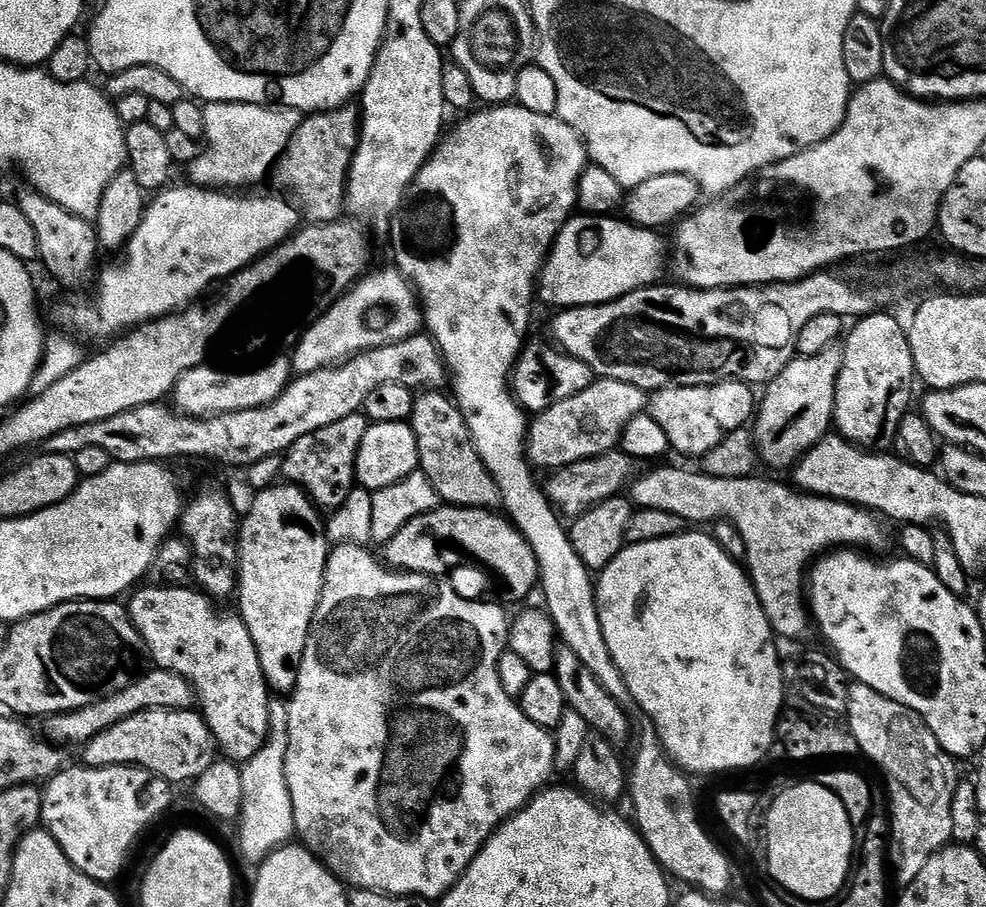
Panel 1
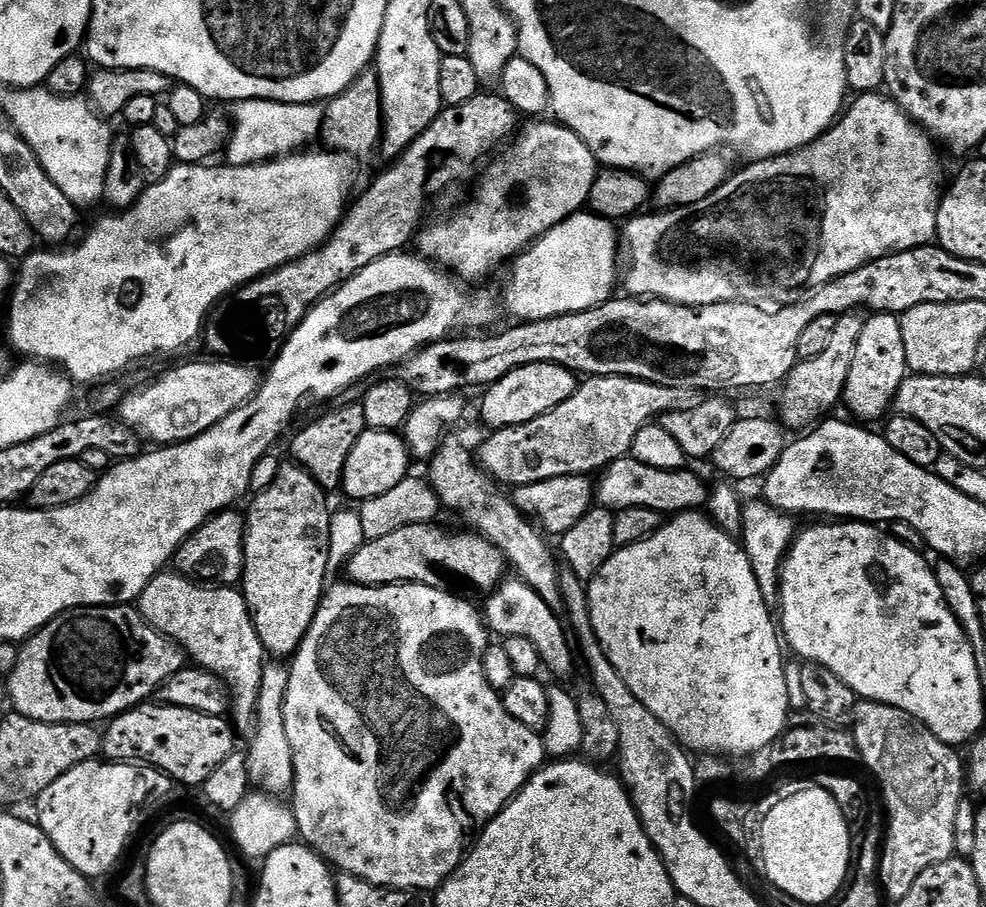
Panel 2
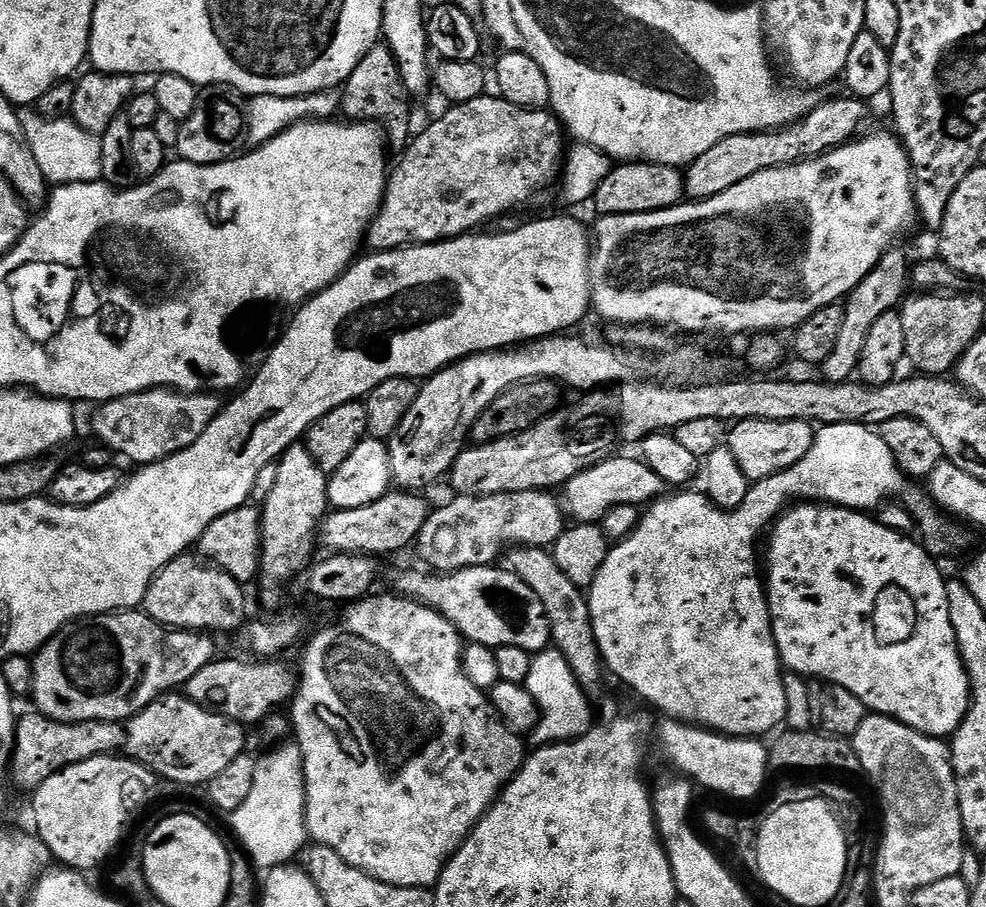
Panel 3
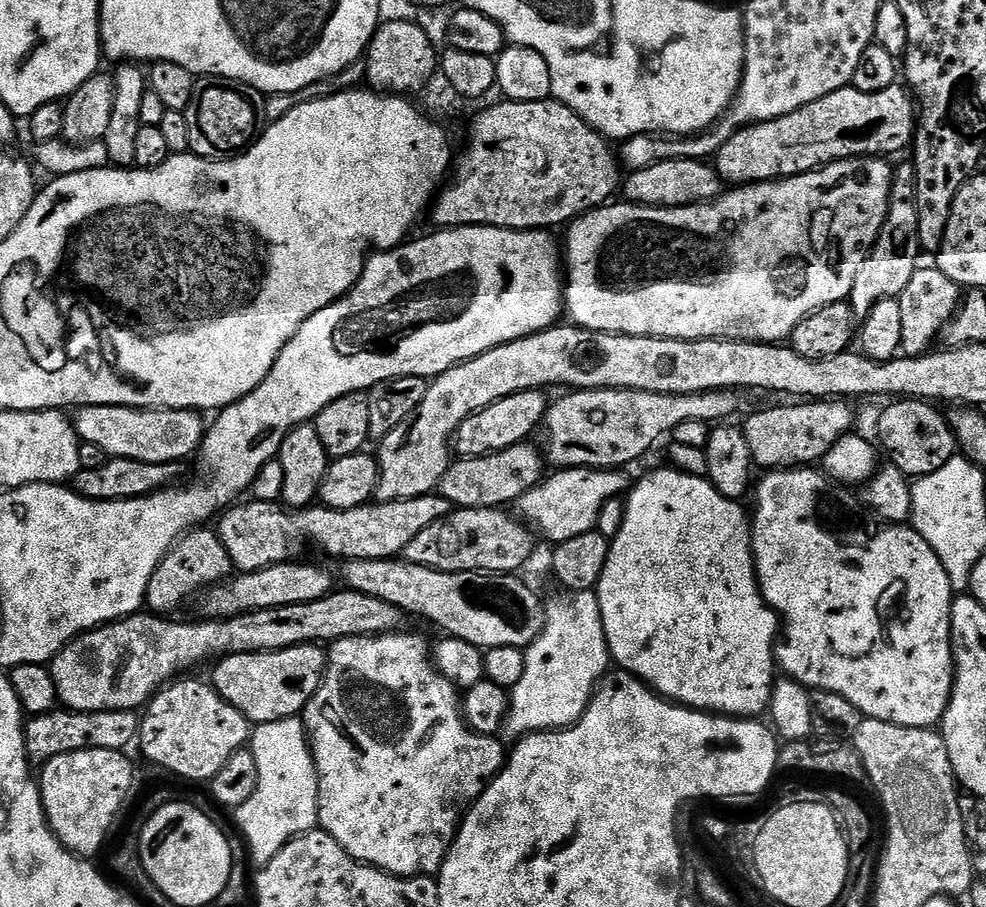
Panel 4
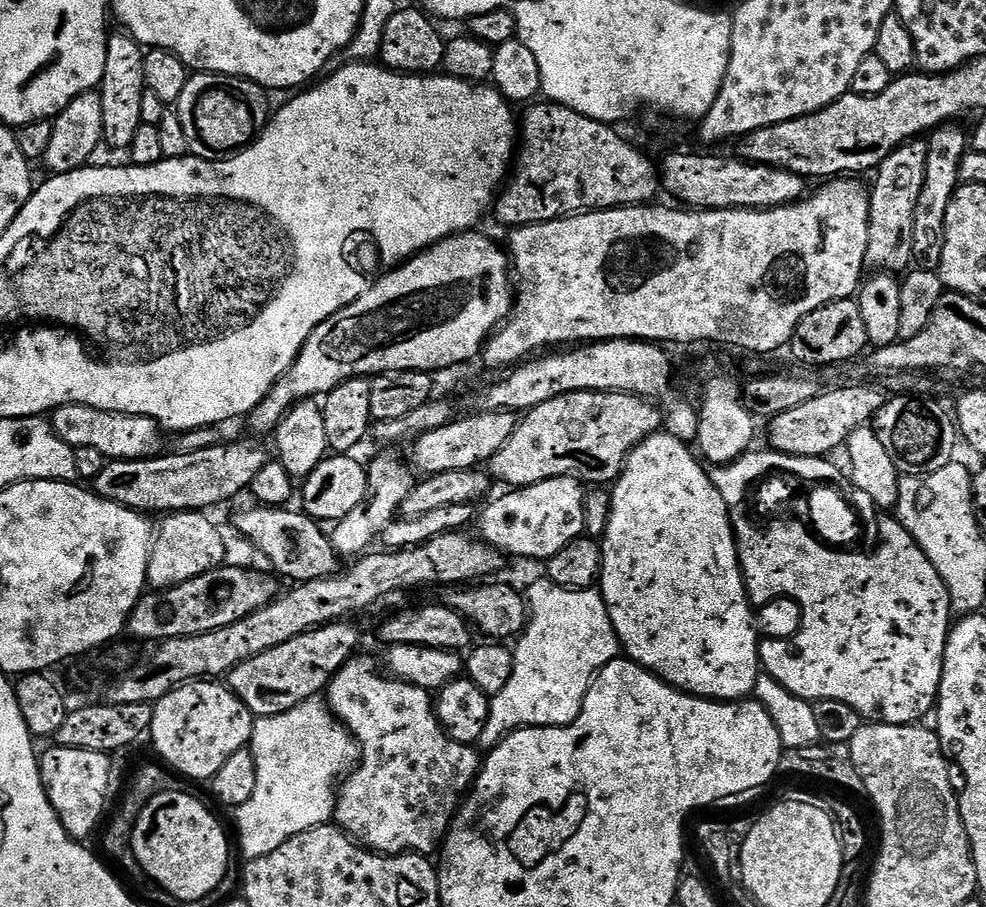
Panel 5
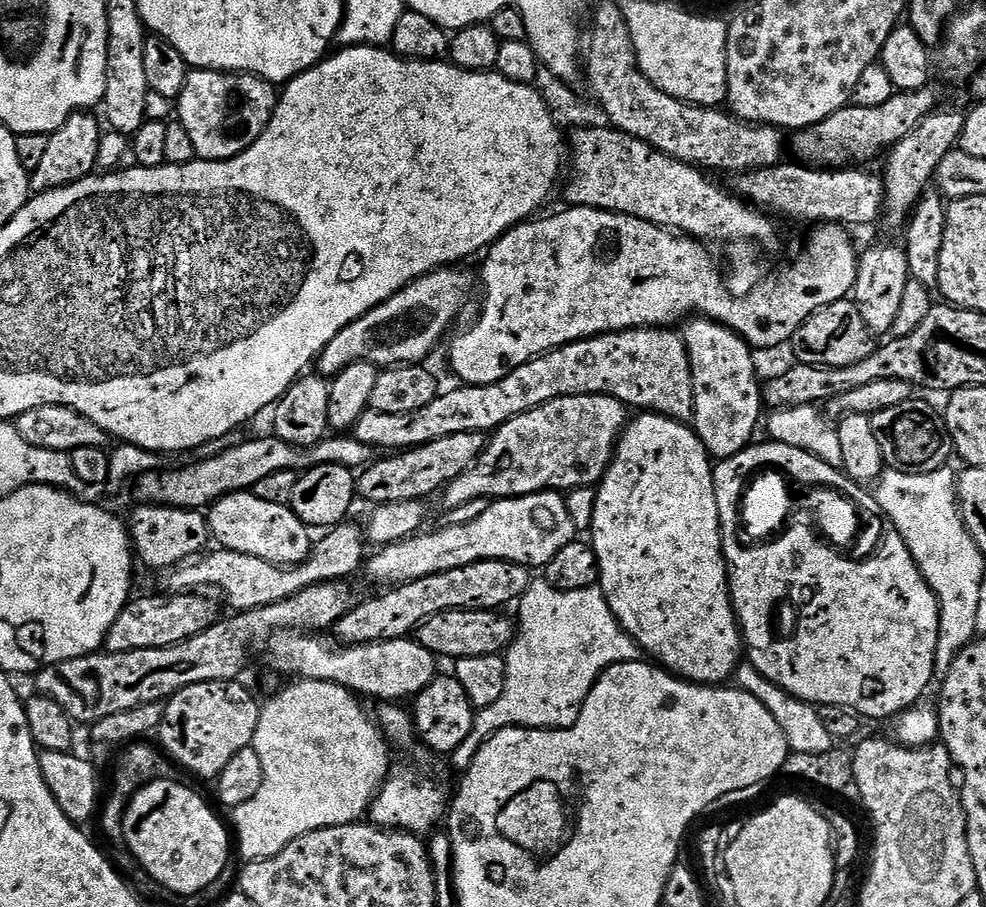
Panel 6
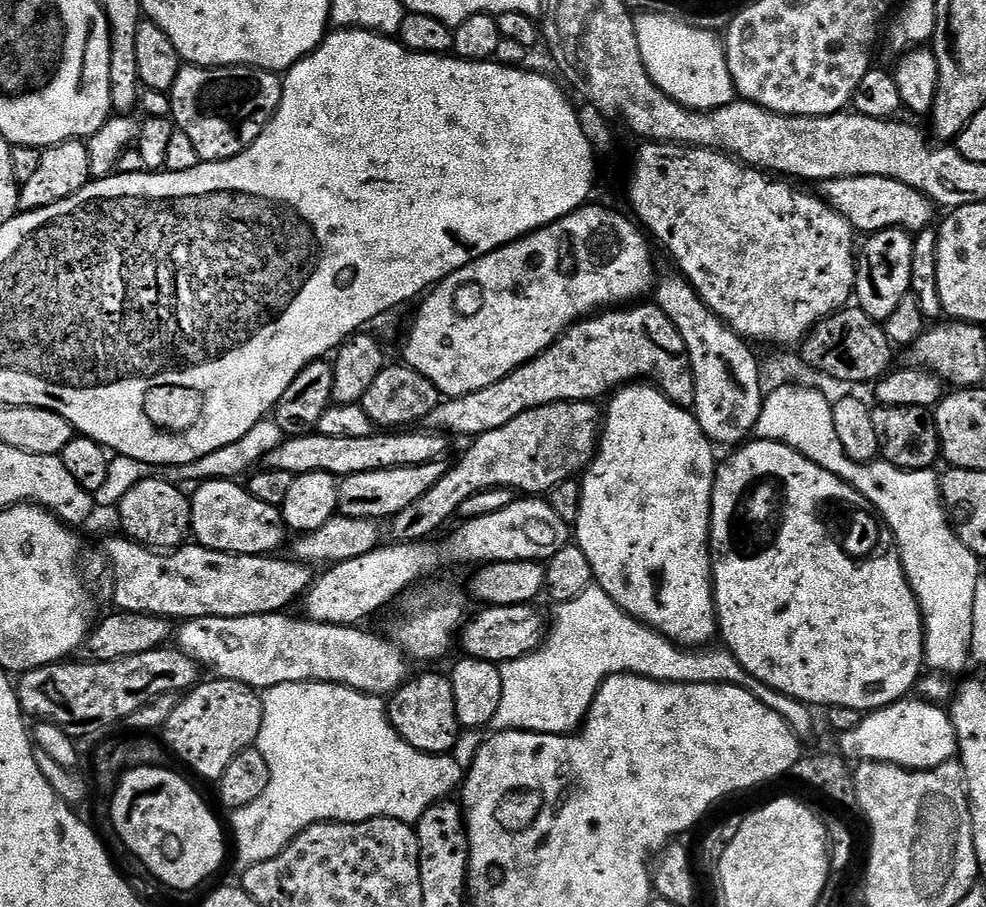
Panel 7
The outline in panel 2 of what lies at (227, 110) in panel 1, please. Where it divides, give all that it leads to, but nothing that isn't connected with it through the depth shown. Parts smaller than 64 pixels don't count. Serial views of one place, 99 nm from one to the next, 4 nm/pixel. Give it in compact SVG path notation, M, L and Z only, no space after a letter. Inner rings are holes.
M237 100L231 105L230 135L226 140L227 163L267 164L269 160L279 160L281 156L290 156L307 149L312 139L319 137L324 130L324 104L283 104L277 100Z

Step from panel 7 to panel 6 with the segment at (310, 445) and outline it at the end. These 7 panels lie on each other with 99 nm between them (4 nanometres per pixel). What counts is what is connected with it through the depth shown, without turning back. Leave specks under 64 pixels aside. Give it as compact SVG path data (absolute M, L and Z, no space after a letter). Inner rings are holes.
M268 434L268 436L258 437L257 440L244 440L241 444L240 441L233 443L232 447L214 454L206 460L191 462L192 464L186 465L185 468L168 466L158 472L147 472L135 477L134 485L136 484L136 496L140 504L170 504L173 508L204 510L215 504L217 500L221 500L222 497L230 495L231 492L249 491L255 484L262 482L262 478L266 478L270 474L278 474L278 470L290 470L297 474L303 474L310 468L330 466L331 464L346 466L353 470L363 470L373 463L373 460L374 449L358 442L355 435L352 434L332 434L309 448L297 448L296 445L278 438L275 434Z

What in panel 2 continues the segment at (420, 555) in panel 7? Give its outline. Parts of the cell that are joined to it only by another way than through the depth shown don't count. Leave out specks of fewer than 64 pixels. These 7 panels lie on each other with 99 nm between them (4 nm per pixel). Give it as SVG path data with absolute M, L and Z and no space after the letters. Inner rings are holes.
M633 458L615 460L613 464L603 469L599 477L601 478L600 484L598 480L599 503L609 510L642 506L661 514L679 514L703 509L710 495L709 489L707 487L704 489L703 482L688 471L656 469Z

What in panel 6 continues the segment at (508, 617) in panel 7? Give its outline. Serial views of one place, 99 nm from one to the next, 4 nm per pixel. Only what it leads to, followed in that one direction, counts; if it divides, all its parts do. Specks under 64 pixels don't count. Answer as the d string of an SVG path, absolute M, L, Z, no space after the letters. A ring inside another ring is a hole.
M446 610L442 614L434 614L421 628L417 628L414 639L426 650L437 656L444 656L449 662L462 658L482 658L482 654L501 655L515 640L517 625L504 617L500 610L487 612L486 610Z

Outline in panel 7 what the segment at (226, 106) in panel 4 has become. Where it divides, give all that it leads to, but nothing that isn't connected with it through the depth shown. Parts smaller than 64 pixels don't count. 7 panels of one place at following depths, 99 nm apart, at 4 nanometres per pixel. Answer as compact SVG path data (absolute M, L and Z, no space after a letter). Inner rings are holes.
M184 66L170 93L171 119L194 142L201 161L229 160L242 155L262 134L278 110L283 89L281 77L264 68Z

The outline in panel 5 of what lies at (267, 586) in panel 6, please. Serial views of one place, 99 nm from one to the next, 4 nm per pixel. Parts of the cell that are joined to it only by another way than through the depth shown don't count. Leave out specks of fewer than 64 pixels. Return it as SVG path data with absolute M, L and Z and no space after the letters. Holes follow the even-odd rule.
M384 450L381 456L376 456L372 461L367 461L368 469L368 498L362 507L350 510L346 518L335 521L330 535L336 551L344 558L359 558L373 547L375 540L379 541L388 528L388 524L397 519L402 502L410 494L414 485L414 472L407 463L404 464L396 456L391 456L391 451Z

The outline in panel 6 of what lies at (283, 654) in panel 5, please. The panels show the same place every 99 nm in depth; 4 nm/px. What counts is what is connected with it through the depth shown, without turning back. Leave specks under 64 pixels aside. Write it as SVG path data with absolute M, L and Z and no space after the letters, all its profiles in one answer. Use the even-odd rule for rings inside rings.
M479 560L470 566L408 580L404 584L380 590L377 596L369 600L361 599L334 625L335 639L344 646L377 644L379 640L403 640L434 618L434 614L442 614L446 610L504 610L507 604L515 605L520 596L526 594L533 579L533 573L523 564L505 560Z

